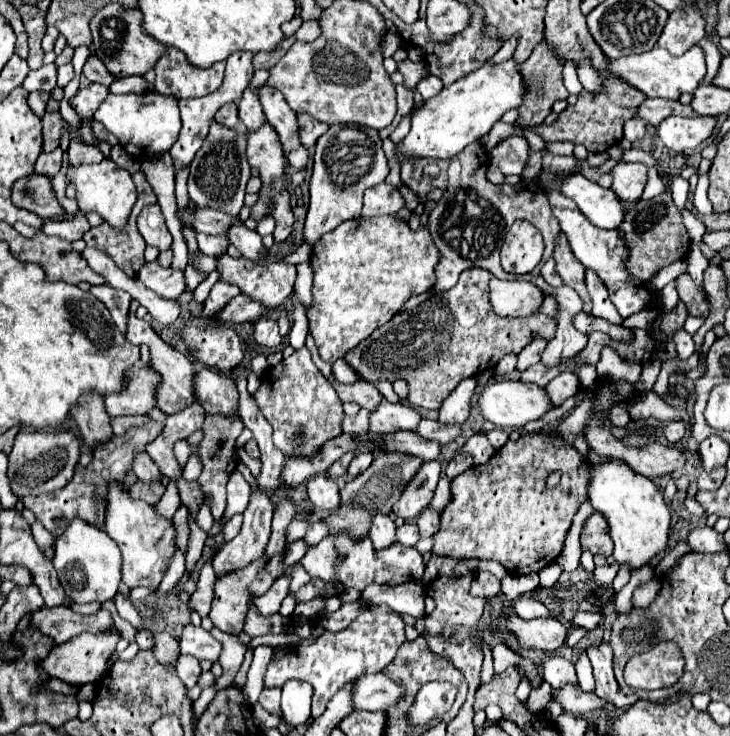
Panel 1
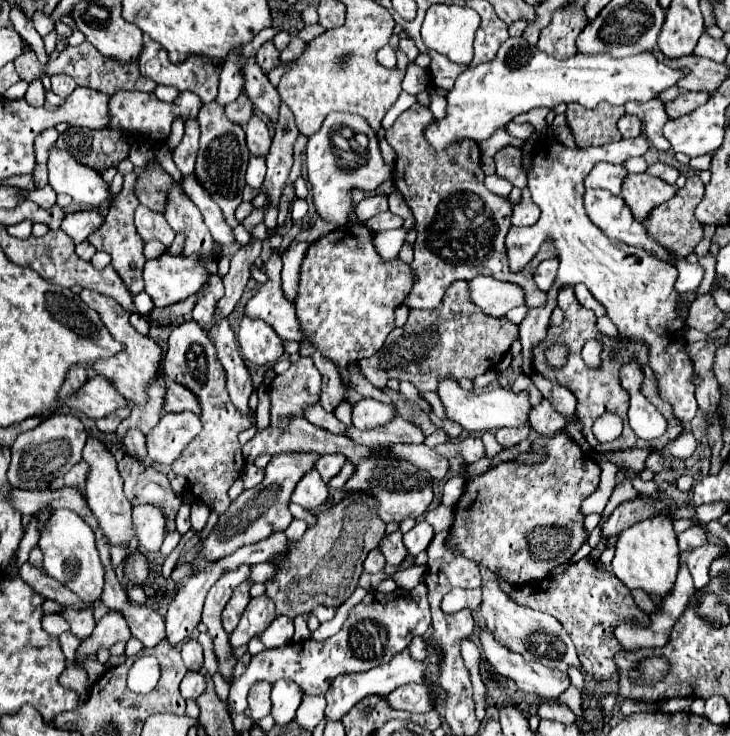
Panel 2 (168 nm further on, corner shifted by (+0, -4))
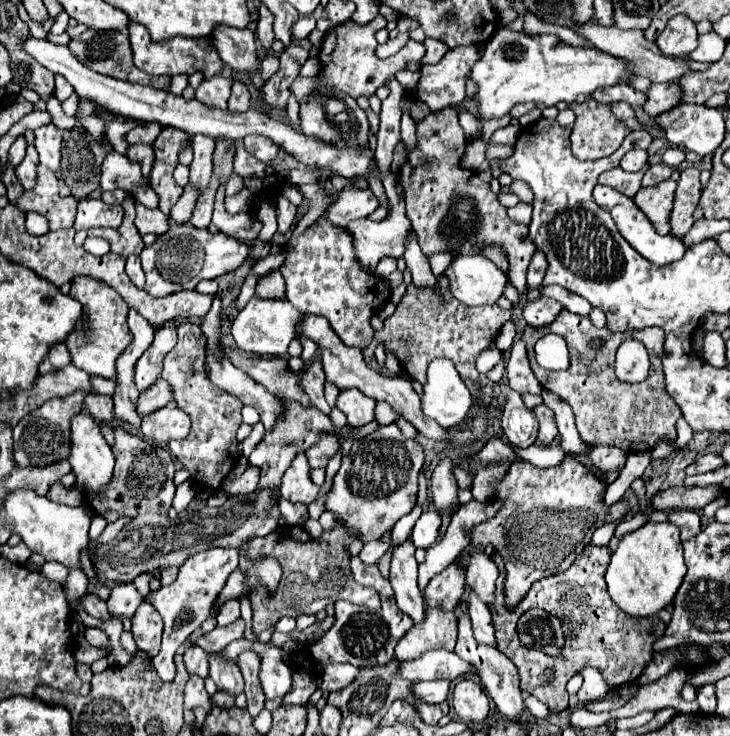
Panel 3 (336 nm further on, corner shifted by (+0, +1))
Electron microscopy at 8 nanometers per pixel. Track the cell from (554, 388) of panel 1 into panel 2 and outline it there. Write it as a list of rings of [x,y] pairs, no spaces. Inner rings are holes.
[[[545,399],[531,409],[529,419],[531,427],[541,435],[553,435],[565,427],[565,417],[555,413],[555,409],[551,409],[551,403]]]

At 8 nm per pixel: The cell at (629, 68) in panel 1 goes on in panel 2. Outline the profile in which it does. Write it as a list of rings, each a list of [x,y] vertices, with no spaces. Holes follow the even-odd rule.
[[[509,37],[493,61],[481,63],[463,71],[455,87],[447,93],[447,115],[435,119],[425,137],[435,151],[443,151],[463,139],[485,141],[499,127],[505,127],[515,115],[527,113],[535,107],[553,109],[559,103],[581,103],[593,109],[597,103],[607,101],[611,105],[625,105],[629,101],[651,101],[661,91],[677,85],[687,75],[687,69],[671,69],[657,61],[653,53],[641,53],[633,57],[615,59],[609,53],[597,55],[573,55],[571,59],[557,61],[537,47],[529,45],[523,37]]]

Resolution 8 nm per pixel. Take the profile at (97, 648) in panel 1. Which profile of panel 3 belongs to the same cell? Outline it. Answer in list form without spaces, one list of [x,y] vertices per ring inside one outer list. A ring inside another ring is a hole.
[[[125,582],[125,584],[117,584],[111,590],[111,596],[107,600],[109,612],[111,616],[127,616],[131,618],[137,610],[137,606],[143,602],[143,596],[137,592],[133,582]]]

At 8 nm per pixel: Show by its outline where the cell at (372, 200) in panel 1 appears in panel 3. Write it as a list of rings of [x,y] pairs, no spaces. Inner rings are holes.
[[[349,188],[349,190],[339,192],[337,202],[333,206],[329,206],[325,216],[335,226],[346,228],[351,220],[369,216],[377,206],[379,206],[379,202],[371,190],[351,190]]]

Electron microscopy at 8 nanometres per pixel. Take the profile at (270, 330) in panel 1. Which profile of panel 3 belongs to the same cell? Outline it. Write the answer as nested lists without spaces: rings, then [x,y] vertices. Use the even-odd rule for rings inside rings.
[[[253,296],[233,320],[231,334],[235,338],[235,344],[245,352],[263,356],[283,356],[287,352],[289,342],[297,338],[297,324],[301,322],[301,318],[303,314],[295,310],[287,300],[259,300],[257,296]]]

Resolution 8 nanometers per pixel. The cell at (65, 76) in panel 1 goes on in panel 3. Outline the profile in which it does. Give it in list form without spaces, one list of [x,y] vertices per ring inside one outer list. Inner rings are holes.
[[[55,76],[55,96],[63,102],[63,100],[67,100],[69,96],[73,94],[73,86],[63,78],[63,76]]]

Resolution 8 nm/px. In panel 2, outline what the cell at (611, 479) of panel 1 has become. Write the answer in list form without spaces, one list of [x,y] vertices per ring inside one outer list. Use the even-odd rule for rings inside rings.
[[[655,515],[643,519],[629,529],[619,533],[615,543],[615,557],[613,557],[613,573],[629,587],[629,589],[645,589],[651,597],[661,599],[665,597],[677,577],[679,569],[679,547],[677,547],[677,533],[673,529],[673,521],[669,515]]]

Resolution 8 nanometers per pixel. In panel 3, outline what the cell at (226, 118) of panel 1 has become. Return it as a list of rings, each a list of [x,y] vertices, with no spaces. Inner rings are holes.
[[[235,80],[233,88],[231,88],[231,98],[229,98],[229,112],[249,110],[249,100],[251,100],[251,96],[249,96],[247,86],[241,80]]]

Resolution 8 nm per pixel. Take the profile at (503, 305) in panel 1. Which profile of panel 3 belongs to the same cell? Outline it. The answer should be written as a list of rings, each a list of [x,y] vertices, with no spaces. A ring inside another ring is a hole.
[[[479,254],[455,256],[443,274],[449,280],[451,294],[467,306],[495,304],[507,284],[507,276]]]

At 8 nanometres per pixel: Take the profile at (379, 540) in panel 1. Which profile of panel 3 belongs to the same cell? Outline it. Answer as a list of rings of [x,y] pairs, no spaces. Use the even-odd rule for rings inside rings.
[[[409,540],[393,550],[389,582],[393,586],[399,610],[407,614],[413,624],[421,624],[425,620],[425,600],[417,588],[417,560],[413,554],[415,546]]]

